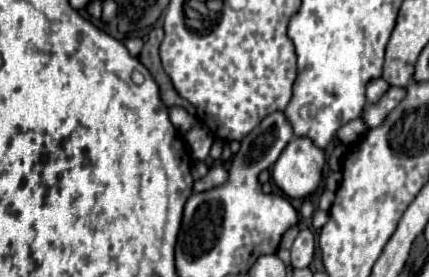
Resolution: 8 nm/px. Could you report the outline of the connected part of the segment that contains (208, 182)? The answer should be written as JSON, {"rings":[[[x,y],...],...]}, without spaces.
{"rings":[[[212,165],[202,179],[194,181],[194,193],[200,193],[200,191],[212,189],[212,187],[218,187],[224,181],[226,181],[226,169],[222,165]]]}

